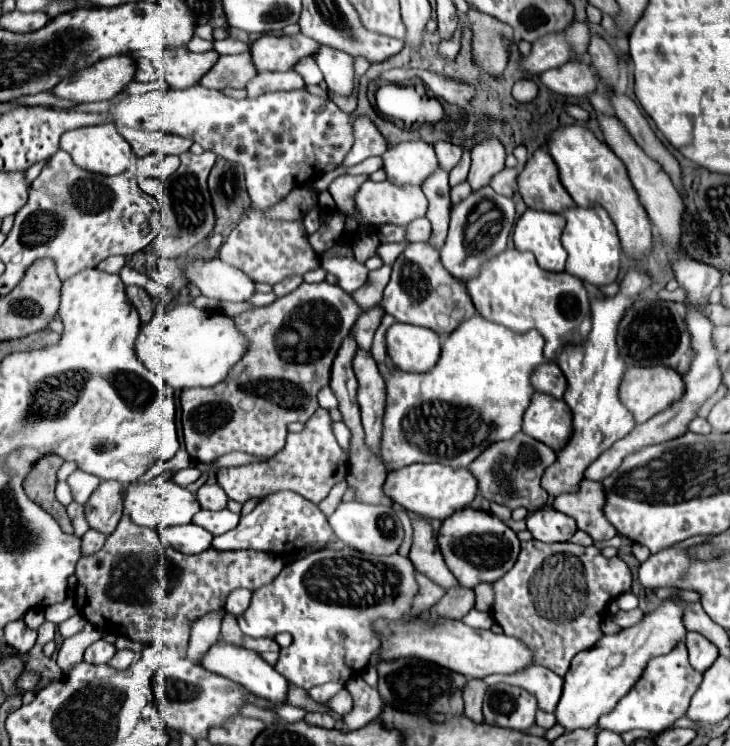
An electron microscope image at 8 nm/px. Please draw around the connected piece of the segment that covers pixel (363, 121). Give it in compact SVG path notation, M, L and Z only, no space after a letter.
M357 116L353 128L355 128L355 144L347 154L347 158L343 160L343 166L355 166L369 156L381 156L387 150L387 140L383 138L383 134L369 116Z

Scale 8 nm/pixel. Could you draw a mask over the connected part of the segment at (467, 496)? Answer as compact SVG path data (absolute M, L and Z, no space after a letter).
M411 464L401 470L389 472L383 484L383 492L387 492L387 496L407 512L431 520L445 520L457 510L469 506L469 502L477 494L477 480L467 468L453 470L443 464Z

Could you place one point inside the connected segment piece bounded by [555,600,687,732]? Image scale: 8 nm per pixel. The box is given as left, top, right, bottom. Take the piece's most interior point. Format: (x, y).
(599, 677)

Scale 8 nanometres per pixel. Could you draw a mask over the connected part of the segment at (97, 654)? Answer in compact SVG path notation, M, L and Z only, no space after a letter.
M97 640L85 650L85 662L87 664L107 664L115 656L115 652L117 648L113 644L105 640Z

